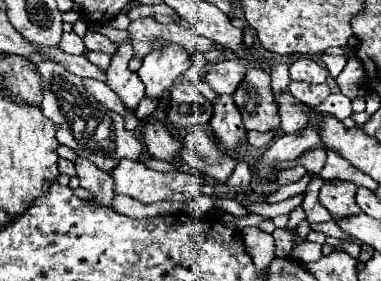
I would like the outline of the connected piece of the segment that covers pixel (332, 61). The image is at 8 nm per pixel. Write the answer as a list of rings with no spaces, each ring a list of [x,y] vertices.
[[[323,54],[321,56],[321,62],[323,66],[331,72],[333,78],[337,78],[341,74],[341,70],[345,68],[345,58],[343,56],[331,56],[331,54]]]

